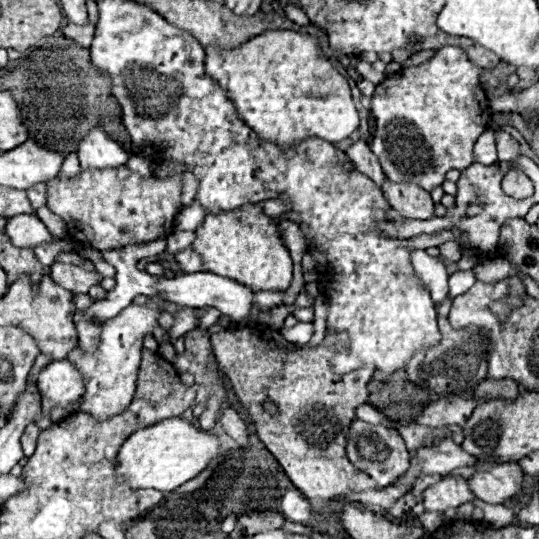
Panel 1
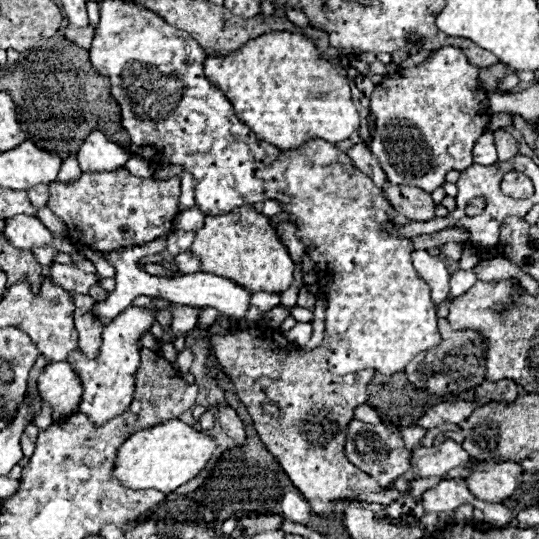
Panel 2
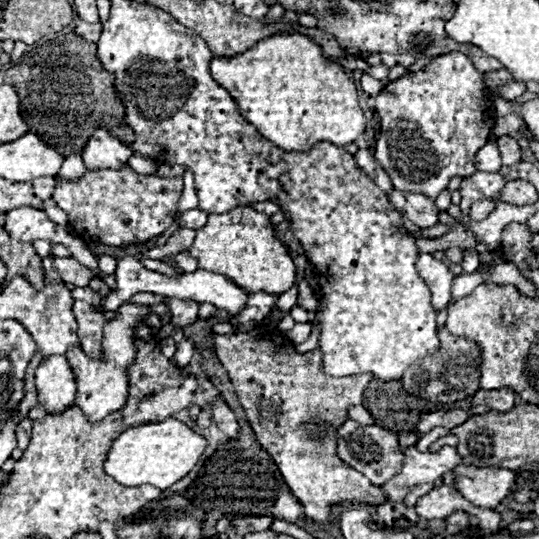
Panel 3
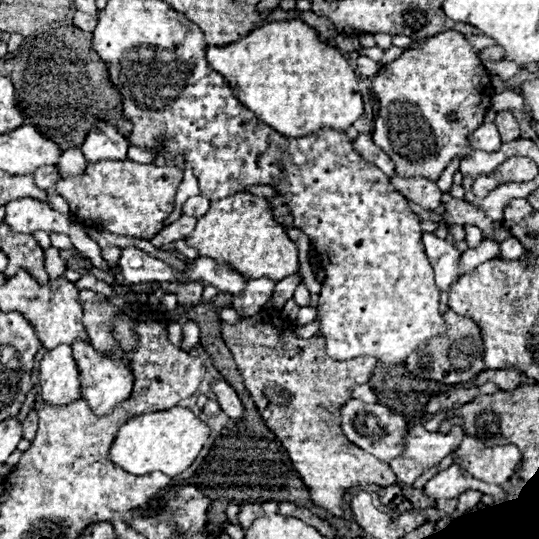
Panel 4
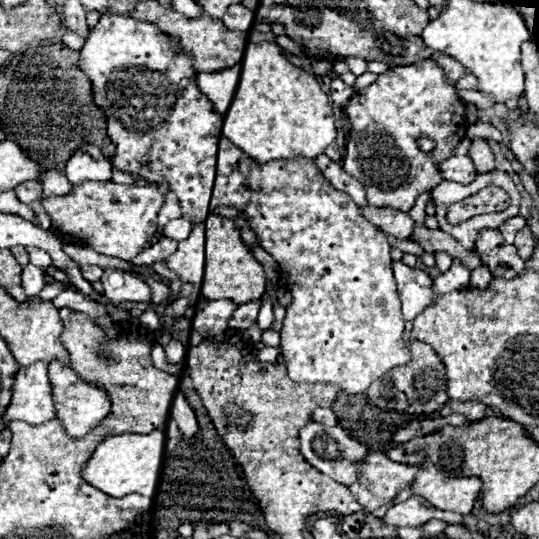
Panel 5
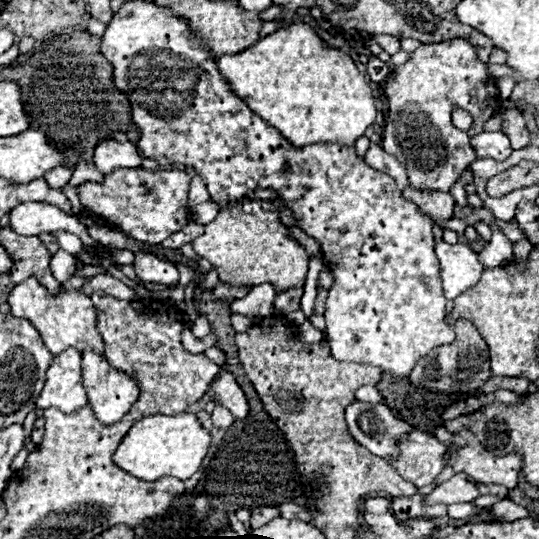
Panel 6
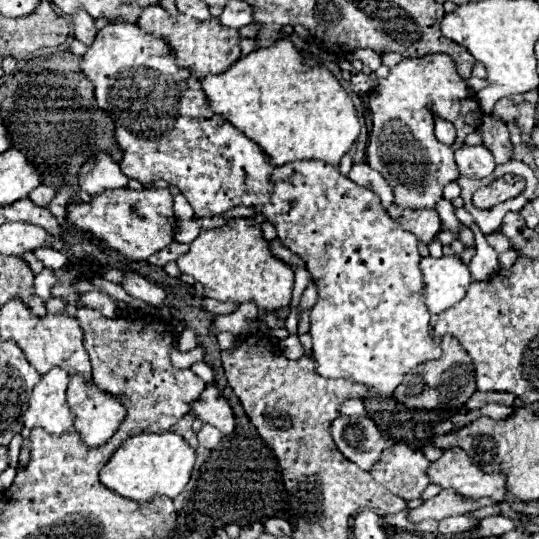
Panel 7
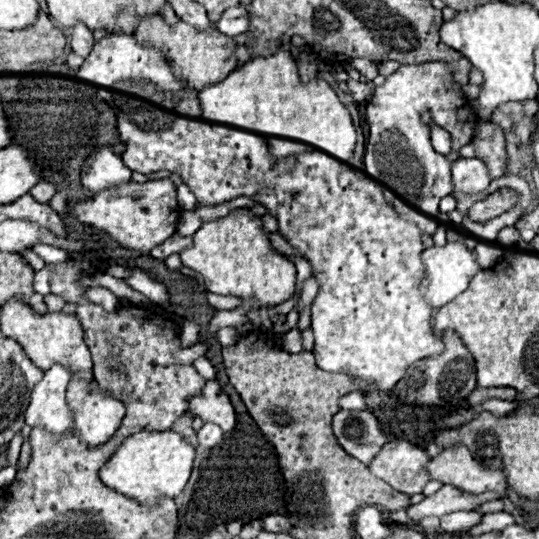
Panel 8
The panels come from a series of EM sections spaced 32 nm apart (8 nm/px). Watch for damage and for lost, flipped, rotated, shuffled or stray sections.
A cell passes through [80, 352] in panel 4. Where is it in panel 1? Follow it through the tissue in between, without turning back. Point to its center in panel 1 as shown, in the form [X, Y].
[112, 369]

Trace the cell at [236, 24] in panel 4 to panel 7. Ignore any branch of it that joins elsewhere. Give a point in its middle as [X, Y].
[206, 48]

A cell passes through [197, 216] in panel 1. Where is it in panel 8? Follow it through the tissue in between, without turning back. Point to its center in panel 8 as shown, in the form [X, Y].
[188, 225]

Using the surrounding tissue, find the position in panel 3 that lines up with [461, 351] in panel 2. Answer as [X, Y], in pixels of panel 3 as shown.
[459, 356]

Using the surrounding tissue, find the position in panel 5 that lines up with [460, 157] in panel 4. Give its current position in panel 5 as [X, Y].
[434, 185]

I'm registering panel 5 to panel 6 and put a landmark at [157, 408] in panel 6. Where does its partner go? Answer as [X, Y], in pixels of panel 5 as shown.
[127, 427]

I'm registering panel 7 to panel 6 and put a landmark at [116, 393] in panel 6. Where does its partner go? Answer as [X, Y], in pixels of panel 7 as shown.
[103, 410]

